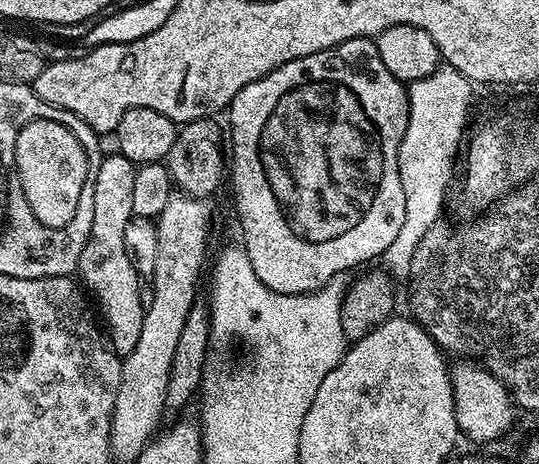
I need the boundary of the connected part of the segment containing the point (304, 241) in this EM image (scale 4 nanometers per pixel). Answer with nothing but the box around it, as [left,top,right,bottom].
[227,37,409,295]

